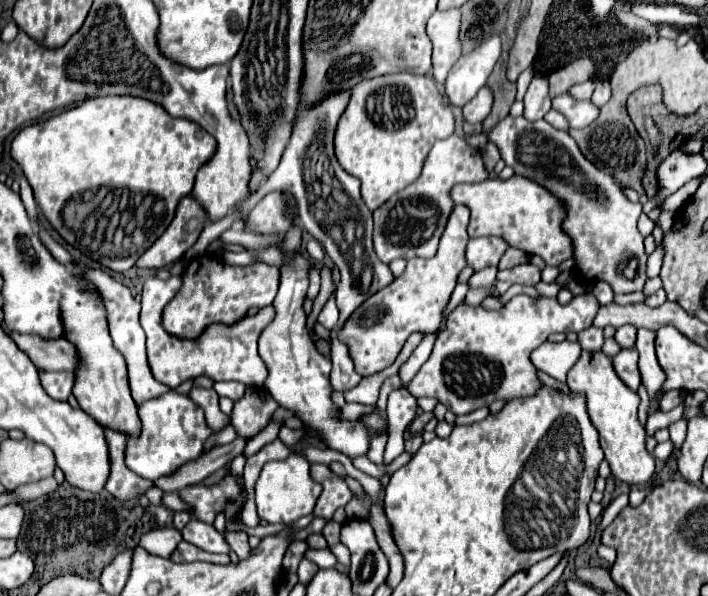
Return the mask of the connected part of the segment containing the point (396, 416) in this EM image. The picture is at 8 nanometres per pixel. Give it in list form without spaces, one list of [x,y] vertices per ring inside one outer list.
[[[397,390],[389,394],[387,418],[389,418],[389,442],[385,448],[385,464],[403,452],[403,432],[413,422],[417,410],[417,400],[407,390]]]

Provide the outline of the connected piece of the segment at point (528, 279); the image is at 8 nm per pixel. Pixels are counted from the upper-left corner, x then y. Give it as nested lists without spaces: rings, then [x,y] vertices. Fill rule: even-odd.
[[[521,264],[511,270],[499,270],[497,280],[509,280],[511,284],[537,286],[541,282],[541,270],[535,264]]]

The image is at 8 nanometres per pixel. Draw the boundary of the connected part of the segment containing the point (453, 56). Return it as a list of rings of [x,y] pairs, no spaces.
[[[461,8],[435,12],[427,22],[427,34],[433,42],[433,76],[439,84],[445,84],[449,70],[461,56],[459,42]]]

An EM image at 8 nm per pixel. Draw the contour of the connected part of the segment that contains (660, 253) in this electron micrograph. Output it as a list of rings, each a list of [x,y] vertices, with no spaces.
[[[661,242],[661,246],[647,260],[648,279],[659,276],[659,270],[661,270],[661,264],[663,264],[663,256],[665,256],[665,250],[663,250],[663,242]]]

